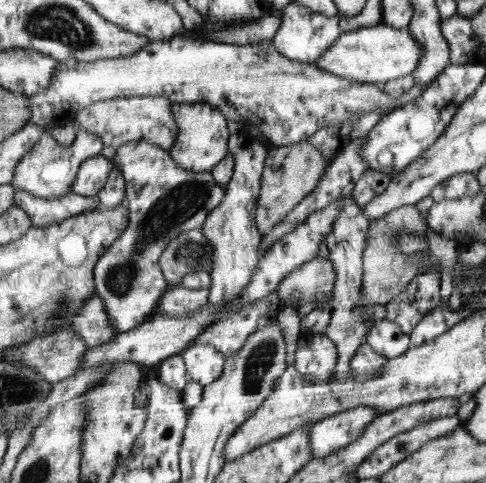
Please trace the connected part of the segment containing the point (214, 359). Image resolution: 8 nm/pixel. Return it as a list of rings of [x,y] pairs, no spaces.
[[[192,344],[181,355],[189,381],[198,382],[202,387],[221,379],[225,371],[225,353],[218,352],[212,344]]]

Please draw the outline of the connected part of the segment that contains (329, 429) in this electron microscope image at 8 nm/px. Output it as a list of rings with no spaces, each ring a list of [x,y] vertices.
[[[357,407],[316,422],[310,431],[313,458],[324,458],[348,447],[381,414],[372,407]]]

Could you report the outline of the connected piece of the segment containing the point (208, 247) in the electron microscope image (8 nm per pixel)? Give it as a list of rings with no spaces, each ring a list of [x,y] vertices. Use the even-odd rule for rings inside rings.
[[[192,229],[169,241],[160,265],[170,285],[181,284],[186,274],[213,269],[213,245],[202,229]]]

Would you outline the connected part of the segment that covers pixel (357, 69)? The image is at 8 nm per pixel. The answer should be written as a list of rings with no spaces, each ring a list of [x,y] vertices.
[[[379,25],[375,28],[343,32],[338,36],[338,40],[315,60],[315,65],[348,80],[383,84],[412,74],[420,66],[424,56],[425,48],[414,34],[410,33],[409,28],[398,29]]]

